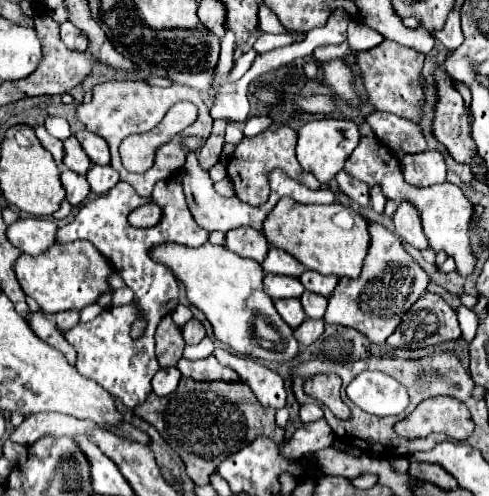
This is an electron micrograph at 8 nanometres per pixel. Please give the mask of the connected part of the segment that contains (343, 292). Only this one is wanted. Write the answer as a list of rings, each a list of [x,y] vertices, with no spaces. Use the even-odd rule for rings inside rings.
[[[371,223],[371,247],[365,259],[365,267],[361,277],[347,279],[341,277],[337,289],[329,297],[325,321],[341,323],[345,327],[353,327],[363,333],[373,345],[383,345],[385,339],[395,331],[401,323],[403,313],[421,297],[427,287],[427,273],[419,267],[419,263],[403,249],[401,241],[389,233],[385,227]]]

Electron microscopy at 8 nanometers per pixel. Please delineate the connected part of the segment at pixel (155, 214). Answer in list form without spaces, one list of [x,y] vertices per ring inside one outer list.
[[[153,203],[141,205],[133,209],[133,213],[129,213],[129,223],[133,227],[153,227],[159,219],[161,219],[161,209]]]

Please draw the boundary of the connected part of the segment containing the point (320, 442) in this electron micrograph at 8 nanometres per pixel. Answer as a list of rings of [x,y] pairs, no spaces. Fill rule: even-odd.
[[[319,419],[315,423],[309,423],[309,425],[303,425],[301,429],[295,431],[293,437],[289,437],[281,447],[279,451],[287,457],[287,459],[299,459],[303,457],[303,453],[315,453],[315,451],[321,451],[325,447],[331,445],[331,441],[335,439],[331,427],[327,425],[325,419]]]

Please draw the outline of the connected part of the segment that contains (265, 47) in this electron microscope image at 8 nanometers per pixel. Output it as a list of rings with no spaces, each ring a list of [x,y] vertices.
[[[261,35],[255,41],[253,49],[257,53],[267,53],[271,49],[277,49],[277,47],[283,47],[283,45],[291,45],[291,43],[293,43],[293,37],[289,37],[289,35]]]

